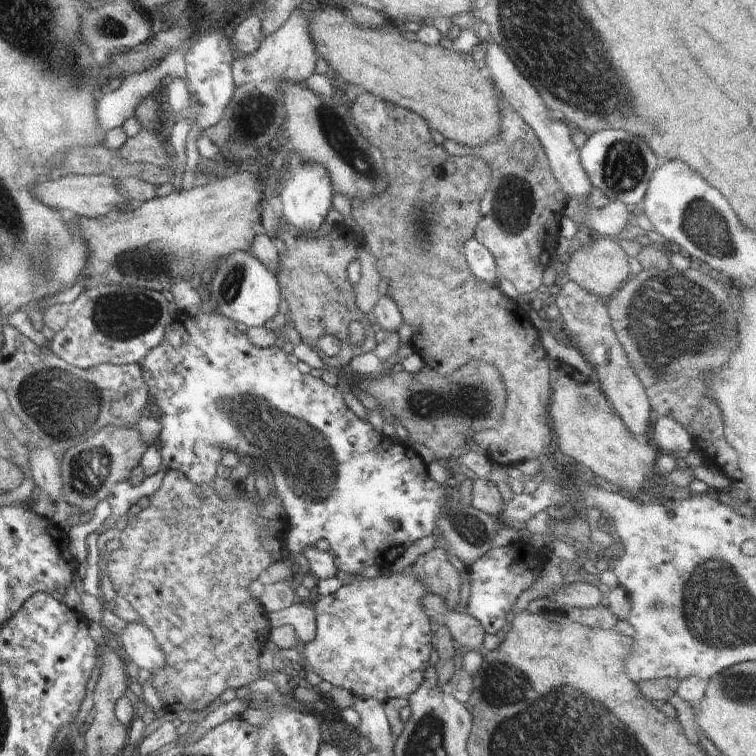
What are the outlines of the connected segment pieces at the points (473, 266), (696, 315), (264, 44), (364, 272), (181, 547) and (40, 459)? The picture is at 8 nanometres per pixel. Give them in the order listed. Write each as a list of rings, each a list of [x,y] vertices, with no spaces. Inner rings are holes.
[[[468,240],[468,244],[464,244],[464,258],[466,258],[468,270],[476,280],[482,280],[486,284],[492,284],[496,280],[498,276],[496,260],[488,252],[488,248],[478,244],[476,240]]]
[[[672,266],[666,272],[656,268],[642,269],[626,280],[618,295],[608,302],[607,310],[612,330],[624,346],[628,360],[646,390],[651,410],[659,416],[678,420],[689,432],[693,432],[695,450],[709,465],[729,477],[734,484],[744,482],[744,474],[738,470],[738,454],[725,440],[721,408],[708,394],[708,376],[712,370],[720,370],[726,364],[738,344],[736,328],[740,312],[732,308],[724,286],[700,270],[677,271]]]
[[[304,8],[294,9],[276,32],[263,39],[256,52],[244,56],[236,55],[232,61],[232,78],[234,79],[234,94],[224,108],[222,118],[210,126],[210,128],[200,132],[197,138],[205,134],[219,148],[219,159],[226,163],[240,163],[240,156],[234,156],[228,145],[230,143],[241,146],[264,146],[268,144],[282,122],[286,120],[286,108],[284,108],[284,96],[278,92],[278,84],[306,85],[312,74],[316,61],[319,59],[310,38],[308,30],[308,18],[304,14]]]
[[[365,245],[362,246],[358,258],[361,264],[361,278],[356,285],[356,302],[358,308],[367,315],[373,312],[374,305],[378,302],[378,282],[381,276],[374,266],[374,256]]]
[[[168,470],[160,488],[150,496],[150,504],[128,520],[120,534],[120,548],[108,554],[108,577],[117,596],[125,598],[140,615],[166,658],[168,668],[164,668],[164,672],[152,672],[150,678],[165,712],[204,710],[224,690],[236,690],[256,680],[262,675],[258,667],[260,655],[271,636],[269,612],[252,596],[250,584],[279,556],[260,544],[261,531],[270,530],[273,540],[279,538],[284,541],[287,534],[286,510],[280,497],[268,497],[260,508],[242,496],[222,496],[212,486],[198,486],[182,472]]]
[[[42,444],[30,454],[30,464],[32,464],[30,470],[32,470],[35,486],[41,488],[42,492],[46,492],[50,500],[54,500],[54,508],[56,508],[57,499],[63,494],[60,462],[55,453],[57,449],[51,449]]]

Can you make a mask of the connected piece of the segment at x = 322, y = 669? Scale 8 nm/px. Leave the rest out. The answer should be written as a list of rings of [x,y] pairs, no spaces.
[[[410,570],[356,580],[322,596],[315,605],[316,638],[299,647],[307,671],[313,670],[323,681],[350,690],[356,699],[374,698],[384,704],[390,698],[411,697],[425,678],[434,635],[430,631],[430,618],[422,608],[422,596],[428,590]]]

